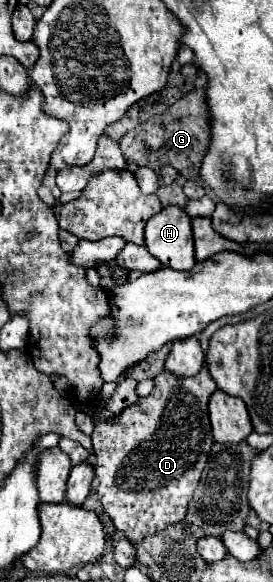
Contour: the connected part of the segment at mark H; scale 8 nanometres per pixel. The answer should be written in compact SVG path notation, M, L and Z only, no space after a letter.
M175 205L163 207L145 225L145 247L165 267L191 269L197 263L191 217Z

